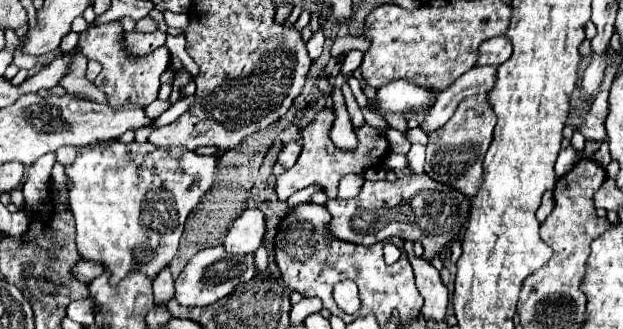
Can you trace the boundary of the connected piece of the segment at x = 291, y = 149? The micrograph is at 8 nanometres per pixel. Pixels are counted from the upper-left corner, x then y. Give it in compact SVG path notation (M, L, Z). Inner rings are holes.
M289 142L289 144L283 146L283 150L279 154L279 164L283 168L291 168L299 154L301 154L301 142Z

